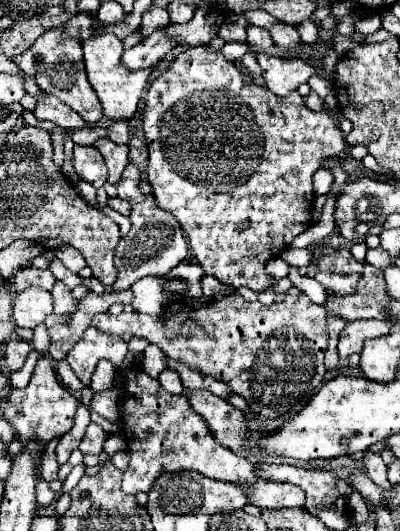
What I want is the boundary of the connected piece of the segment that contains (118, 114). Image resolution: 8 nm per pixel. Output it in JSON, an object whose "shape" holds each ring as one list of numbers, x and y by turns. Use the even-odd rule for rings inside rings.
{"shape":[[101,33,101,35,95,35,87,41,83,41,83,53,85,53,85,67,87,67,89,83,93,85,99,101,103,103,105,117,113,119,113,121,131,119,137,113,137,105,141,101,141,95,143,95,155,67,141,69,141,71,129,71,127,67,123,67,123,63,121,63,123,41,119,37,115,37,113,33]]}

